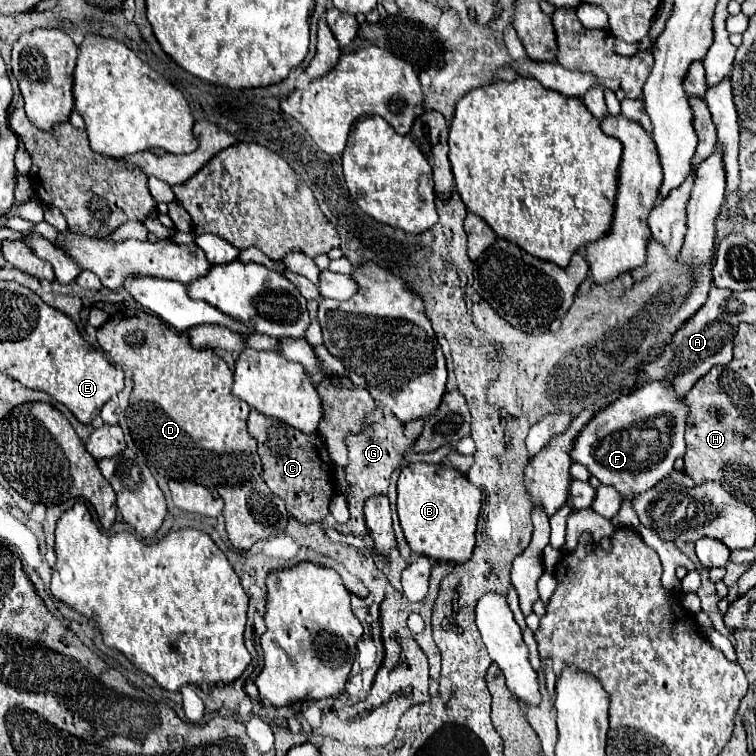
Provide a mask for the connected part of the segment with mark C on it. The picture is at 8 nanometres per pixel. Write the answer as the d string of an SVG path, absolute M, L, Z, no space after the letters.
M250 410L248 432L258 442L258 454L264 468L264 480L268 488L286 502L286 510L296 520L320 522L328 514L332 496L336 494L334 464L318 434L304 434L280 420L272 420L256 410Z

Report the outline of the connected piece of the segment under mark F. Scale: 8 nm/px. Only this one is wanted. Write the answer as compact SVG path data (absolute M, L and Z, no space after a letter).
M646 382L630 394L614 400L608 408L604 408L604 412L596 412L596 416L588 422L588 428L576 436L572 460L586 466L588 472L602 484L614 486L624 496L620 512L612 518L616 528L636 530L640 526L630 504L632 498L668 478L674 468L674 460L684 456L686 414L688 410L684 406L684 398L678 398L668 382Z

